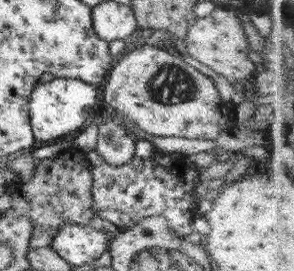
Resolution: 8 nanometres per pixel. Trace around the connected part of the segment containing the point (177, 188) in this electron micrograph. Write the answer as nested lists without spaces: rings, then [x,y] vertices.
[[[92,149],[86,153],[87,168],[92,176],[91,193],[93,198],[92,211],[95,216],[105,219],[115,225],[119,230],[131,229],[141,220],[147,217],[162,218],[169,228],[169,232],[177,238],[186,238],[194,228],[191,220],[195,217],[197,203],[193,198],[193,188],[197,184],[198,168],[196,168],[186,156],[179,154],[164,154],[160,150],[153,149],[149,158],[133,157],[129,162],[121,166],[105,164]]]

